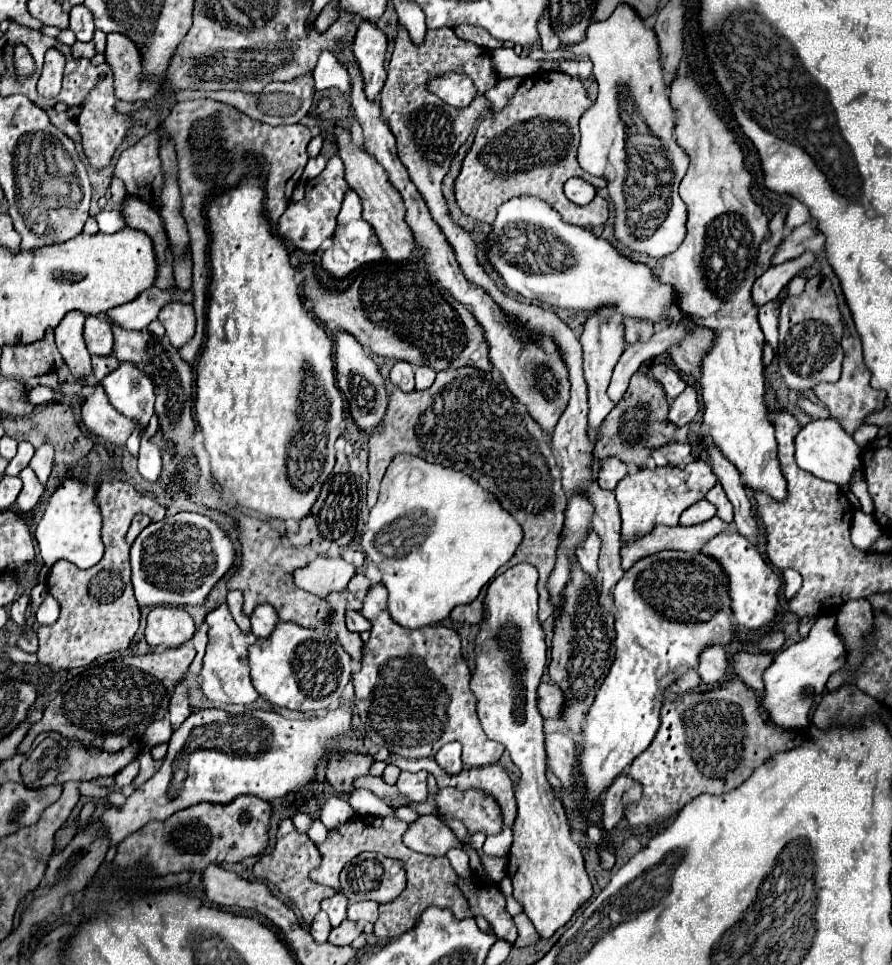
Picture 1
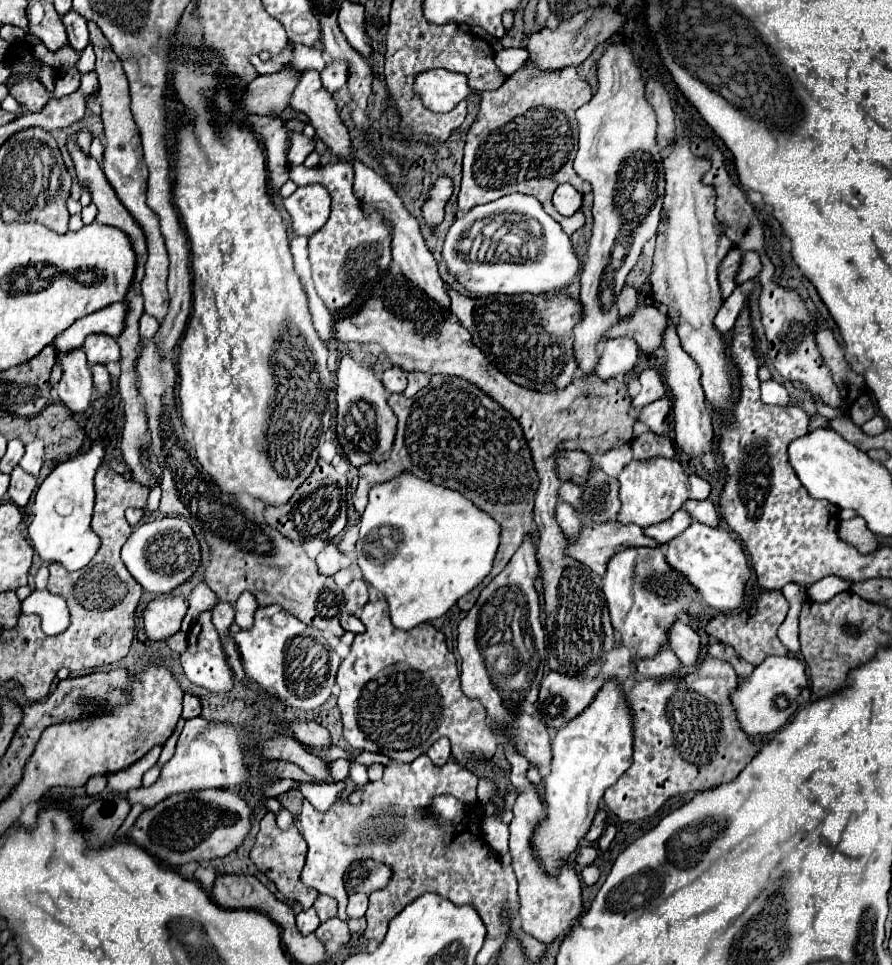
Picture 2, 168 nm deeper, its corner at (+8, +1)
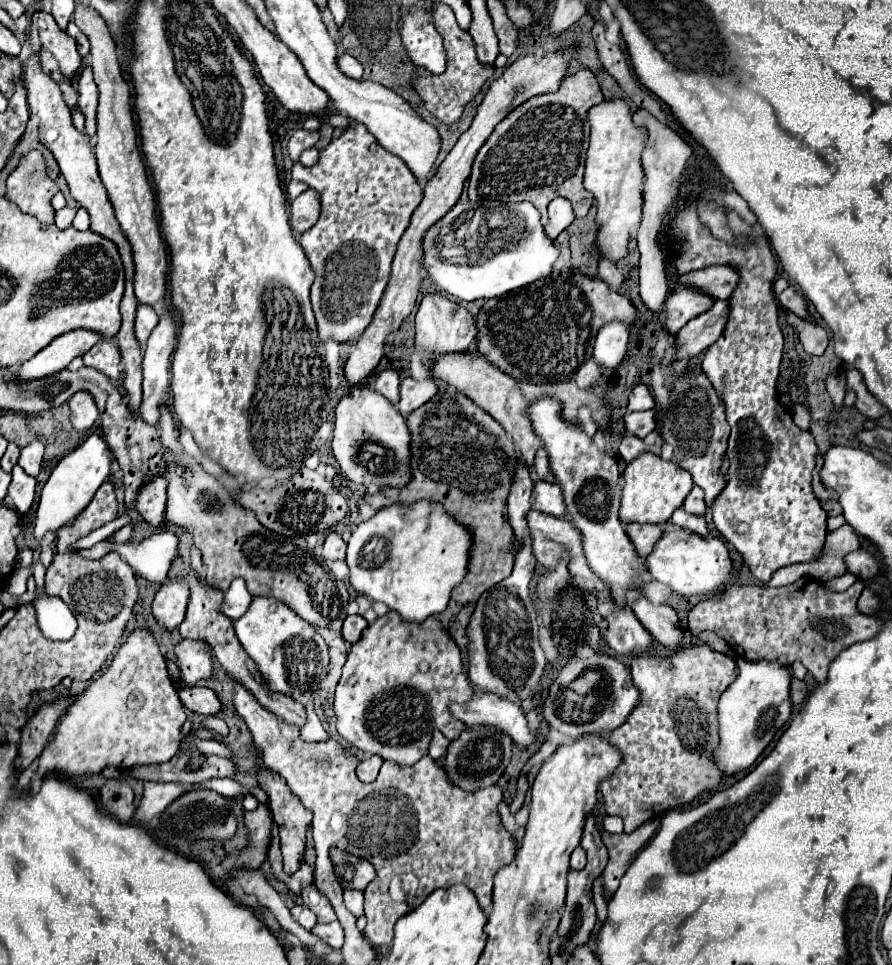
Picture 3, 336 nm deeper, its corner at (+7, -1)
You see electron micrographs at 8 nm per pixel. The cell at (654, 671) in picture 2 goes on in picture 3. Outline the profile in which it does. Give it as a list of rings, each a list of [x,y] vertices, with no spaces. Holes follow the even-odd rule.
[[[612,608],[612,614],[606,618],[608,626],[604,630],[604,638],[608,646],[620,656],[628,654],[640,654],[652,650],[652,636],[646,632],[646,628],[636,620],[634,612],[624,608]]]

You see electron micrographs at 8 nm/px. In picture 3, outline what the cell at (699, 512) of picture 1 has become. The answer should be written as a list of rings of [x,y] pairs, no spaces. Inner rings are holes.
[[[626,524],[624,530],[628,532],[628,538],[632,540],[634,548],[636,548],[636,554],[640,554],[642,558],[646,558],[656,540],[662,536],[666,526],[654,526],[654,524]]]

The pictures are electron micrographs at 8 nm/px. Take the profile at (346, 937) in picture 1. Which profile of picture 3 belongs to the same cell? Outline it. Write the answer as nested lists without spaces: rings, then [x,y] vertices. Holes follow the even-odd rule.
[[[330,922],[330,924],[316,924],[312,928],[312,934],[316,934],[318,938],[322,938],[326,944],[330,944],[332,948],[340,948],[344,942],[344,932],[340,922]]]

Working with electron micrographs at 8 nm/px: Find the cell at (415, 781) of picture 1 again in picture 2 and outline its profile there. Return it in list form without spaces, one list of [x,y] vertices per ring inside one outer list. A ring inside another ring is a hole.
[[[419,756],[417,760],[413,760],[411,764],[389,764],[385,768],[385,774],[379,782],[369,782],[365,786],[363,792],[363,800],[359,806],[351,806],[347,802],[347,794],[355,788],[353,782],[347,782],[347,788],[343,790],[343,794],[339,796],[339,800],[327,810],[327,812],[317,812],[307,800],[303,802],[303,812],[299,816],[301,822],[301,834],[309,846],[307,852],[307,864],[303,868],[303,884],[317,888],[321,894],[333,896],[339,904],[339,918],[347,920],[345,908],[347,908],[347,894],[343,892],[343,872],[345,868],[355,861],[365,861],[371,856],[379,862],[385,862],[393,868],[393,878],[387,884],[387,888],[373,892],[369,896],[369,910],[365,914],[367,918],[367,928],[365,928],[365,938],[373,938],[373,940],[383,940],[385,932],[387,932],[387,924],[393,916],[397,916],[407,904],[411,904],[415,898],[427,894],[427,892],[435,892],[443,898],[449,898],[453,904],[457,906],[465,906],[471,904],[481,920],[487,926],[487,936],[489,938],[503,938],[503,934],[507,934],[507,926],[503,926],[503,910],[507,910],[507,914],[511,914],[511,918],[507,920],[515,920],[515,916],[519,914],[519,902],[517,902],[517,880],[513,870],[501,864],[499,856],[481,840],[481,816],[477,814],[475,808],[467,808],[467,816],[463,818],[463,822],[459,824],[451,824],[451,822],[443,822],[441,818],[437,818],[431,812],[431,798],[439,796],[439,794],[453,794],[459,802],[463,802],[465,806],[475,804],[477,802],[477,782],[479,778],[459,766],[457,762],[447,762],[443,766],[435,766],[429,756]],[[417,808],[425,808],[427,814],[423,818],[415,818],[415,810]]]

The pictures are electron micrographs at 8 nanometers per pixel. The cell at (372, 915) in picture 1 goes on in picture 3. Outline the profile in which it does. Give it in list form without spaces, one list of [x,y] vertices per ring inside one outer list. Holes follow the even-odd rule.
[[[344,890],[344,904],[346,908],[358,918],[362,916],[362,904],[364,904],[364,894],[360,890]]]

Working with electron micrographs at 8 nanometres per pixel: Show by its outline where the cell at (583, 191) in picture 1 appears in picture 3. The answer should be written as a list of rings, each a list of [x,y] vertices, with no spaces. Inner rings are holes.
[[[554,198],[548,206],[548,224],[544,226],[544,232],[550,240],[556,240],[558,234],[570,226],[574,220],[574,214],[572,214],[572,206],[568,200],[562,200],[562,198]]]

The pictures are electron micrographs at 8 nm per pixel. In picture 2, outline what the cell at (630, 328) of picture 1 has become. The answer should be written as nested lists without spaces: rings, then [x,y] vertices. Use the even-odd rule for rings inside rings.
[[[623,288],[621,296],[619,296],[619,314],[621,318],[631,318],[631,312],[637,310],[639,302],[637,302],[637,292],[633,288]]]

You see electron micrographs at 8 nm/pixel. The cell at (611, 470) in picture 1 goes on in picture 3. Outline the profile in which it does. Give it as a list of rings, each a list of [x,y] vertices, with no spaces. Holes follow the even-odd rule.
[[[538,448],[536,450],[536,456],[534,456],[534,472],[540,480],[546,480],[546,482],[556,482],[556,478],[552,476],[550,472],[550,466],[548,466],[548,456],[544,452],[544,448]]]

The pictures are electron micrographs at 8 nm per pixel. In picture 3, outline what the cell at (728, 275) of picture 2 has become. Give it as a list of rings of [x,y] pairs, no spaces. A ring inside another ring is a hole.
[[[680,288],[680,290],[672,292],[670,298],[666,300],[662,328],[668,334],[676,334],[686,322],[690,322],[698,314],[706,312],[712,304],[714,304],[714,300],[710,296],[700,294],[692,288]]]

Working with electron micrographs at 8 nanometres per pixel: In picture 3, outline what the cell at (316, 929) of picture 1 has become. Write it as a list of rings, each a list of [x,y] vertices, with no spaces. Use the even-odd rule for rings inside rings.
[[[294,906],[294,908],[290,910],[290,914],[292,914],[292,916],[294,916],[294,920],[296,920],[300,926],[304,926],[306,930],[312,930],[312,926],[316,924],[316,916],[310,912],[310,908]]]

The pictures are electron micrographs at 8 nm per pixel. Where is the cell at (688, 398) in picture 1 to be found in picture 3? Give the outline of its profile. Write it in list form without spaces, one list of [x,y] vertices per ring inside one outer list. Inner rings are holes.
[[[644,410],[644,412],[630,412],[624,416],[624,426],[626,432],[644,438],[648,432],[652,432],[656,428],[656,420],[654,420],[654,410]]]

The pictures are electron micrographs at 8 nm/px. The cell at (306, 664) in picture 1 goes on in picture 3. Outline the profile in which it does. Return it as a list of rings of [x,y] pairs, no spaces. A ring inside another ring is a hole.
[[[236,578],[232,580],[230,588],[224,592],[224,602],[220,604],[220,612],[230,620],[234,620],[234,630],[238,640],[242,642],[250,658],[256,662],[270,690],[284,692],[294,700],[302,700],[312,696],[312,692],[320,688],[320,682],[324,680],[330,662],[328,646],[324,638],[316,632],[316,628],[306,620],[302,620],[300,616],[296,616],[296,612],[290,610],[284,602],[272,596],[252,598],[250,592],[246,590],[244,580]]]

